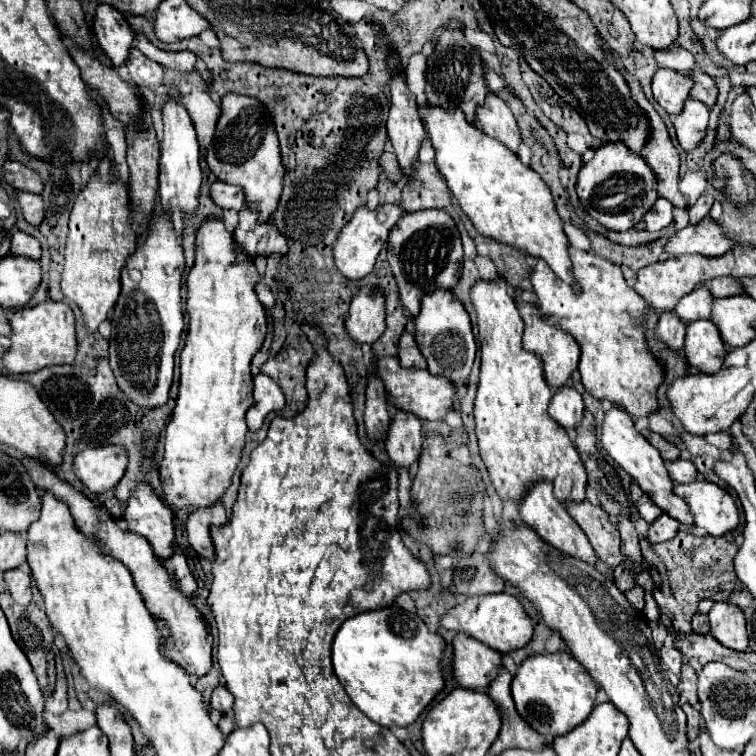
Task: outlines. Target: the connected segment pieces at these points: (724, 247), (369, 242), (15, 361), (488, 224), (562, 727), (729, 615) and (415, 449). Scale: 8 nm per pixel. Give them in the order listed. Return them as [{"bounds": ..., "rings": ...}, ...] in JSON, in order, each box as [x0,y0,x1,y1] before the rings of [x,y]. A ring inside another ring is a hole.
[{"bounds":[664,216,732,258],"rings":[[[706,216],[700,224],[686,226],[684,230],[676,232],[664,246],[664,252],[668,256],[702,254],[706,258],[718,258],[726,254],[730,248],[732,248],[732,242],[724,236],[718,222]]]},{"bounds":[334,204,402,280],"rings":[[[390,204],[378,206],[376,210],[358,208],[354,212],[352,220],[340,230],[338,240],[334,244],[334,264],[342,272],[342,276],[346,276],[348,280],[362,280],[372,272],[374,262],[384,242],[388,240],[388,232],[392,230],[392,226],[398,222],[400,216],[402,216],[402,206],[390,206]]]},{"bounds":[2,302,76,374],"rings":[[[42,302],[34,308],[16,310],[10,316],[10,348],[2,356],[2,366],[8,374],[38,372],[46,366],[70,364],[76,356],[76,328],[74,312],[64,302]]]},{"bounds":[420,104,572,284],"rings":[[[424,104],[420,106],[420,118],[436,152],[436,168],[478,234],[546,260],[554,274],[570,284],[572,262],[568,258],[568,238],[544,180],[530,166],[522,164],[500,140],[492,140],[476,124],[470,124],[464,112]]]},{"bounds":[512,652,598,736],"rings":[[[568,652],[554,654],[536,654],[526,658],[514,680],[512,696],[516,702],[518,714],[542,736],[562,736],[574,726],[582,724],[594,708],[598,686],[594,680],[582,672],[582,666]]]},{"bounds":[708,602,748,652],"rings":[[[716,602],[708,612],[710,618],[710,634],[726,648],[742,652],[748,648],[746,620],[744,614],[726,602]]]},{"bounds":[386,410,422,472],"rings":[[[400,410],[396,412],[388,432],[386,452],[396,468],[404,468],[408,472],[416,470],[418,456],[422,454],[422,426],[418,416]]]}]

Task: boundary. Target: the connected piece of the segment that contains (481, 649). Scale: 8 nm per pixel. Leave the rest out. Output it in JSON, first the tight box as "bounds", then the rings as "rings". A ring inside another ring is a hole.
{"bounds":[452,634,500,692],"rings":[[[456,634],[452,656],[452,680],[458,688],[486,692],[490,680],[498,674],[500,652],[488,648],[486,644],[474,640],[466,634]]]}

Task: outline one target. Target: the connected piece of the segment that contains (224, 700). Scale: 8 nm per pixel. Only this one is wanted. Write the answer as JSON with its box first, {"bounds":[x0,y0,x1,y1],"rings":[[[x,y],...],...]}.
{"bounds":[210,684,234,712],"rings":[[[218,684],[218,688],[214,688],[210,696],[210,706],[218,712],[228,712],[232,710],[232,704],[234,704],[234,696],[222,684]]]}

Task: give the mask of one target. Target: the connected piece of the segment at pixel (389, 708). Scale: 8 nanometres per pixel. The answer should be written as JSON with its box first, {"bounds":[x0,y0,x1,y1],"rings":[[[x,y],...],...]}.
{"bounds":[332,604,444,726],"rings":[[[390,604],[380,610],[356,614],[342,622],[332,642],[332,664],[350,700],[370,720],[374,720],[380,726],[408,726],[444,688],[444,678],[440,672],[440,658],[444,654],[444,648],[444,638],[430,632],[428,626],[416,614],[410,614],[396,604]]]}

